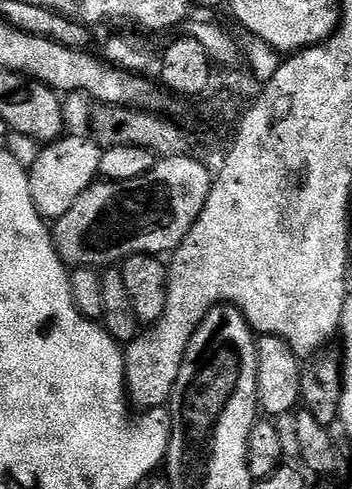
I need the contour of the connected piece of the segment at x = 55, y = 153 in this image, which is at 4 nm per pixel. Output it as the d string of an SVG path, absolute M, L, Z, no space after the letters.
M62 135L60 140L44 145L38 151L35 162L27 168L35 210L49 222L55 222L63 214L67 214L67 210L71 210L71 206L79 202L79 194L83 194L83 190L90 188L101 176L101 145L88 135L69 135Z

